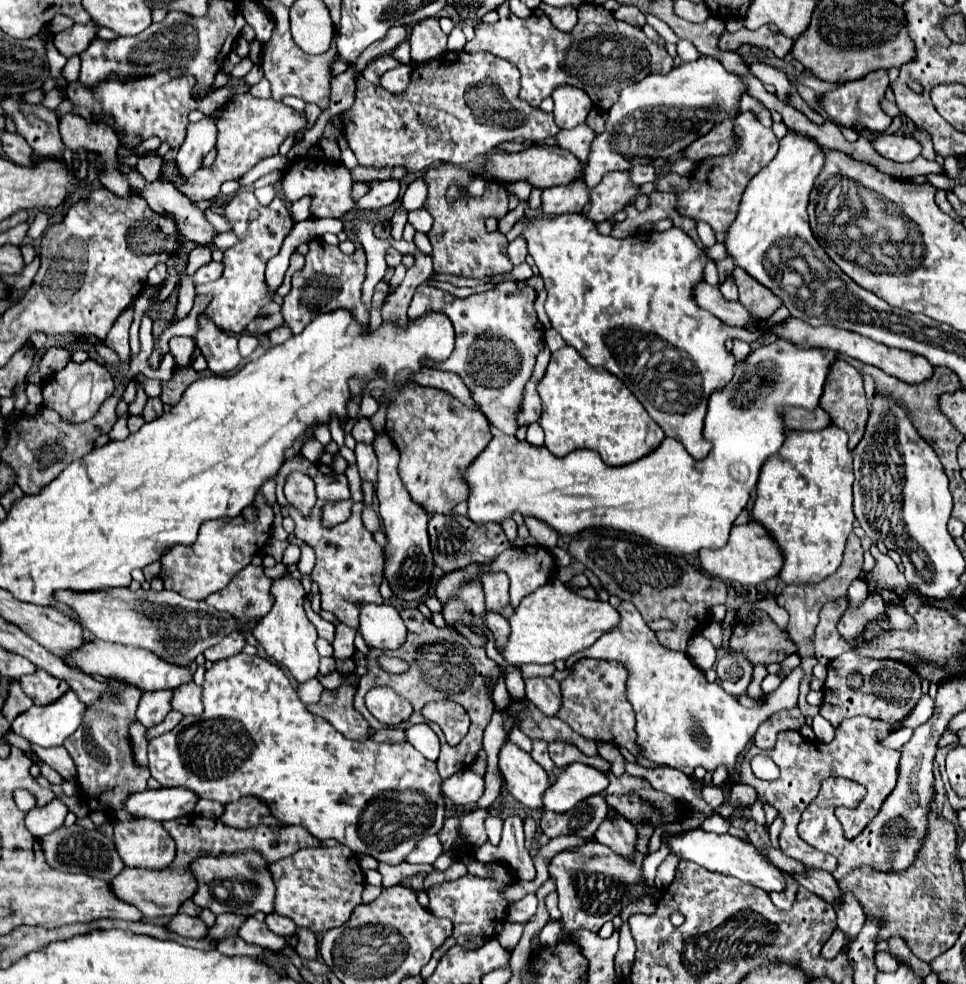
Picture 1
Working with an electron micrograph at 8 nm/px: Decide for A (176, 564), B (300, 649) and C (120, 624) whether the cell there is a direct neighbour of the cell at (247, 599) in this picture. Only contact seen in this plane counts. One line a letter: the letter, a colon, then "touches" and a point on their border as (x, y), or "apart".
A: touches (228, 582)
B: touches (272, 600)
C: touches (226, 611)

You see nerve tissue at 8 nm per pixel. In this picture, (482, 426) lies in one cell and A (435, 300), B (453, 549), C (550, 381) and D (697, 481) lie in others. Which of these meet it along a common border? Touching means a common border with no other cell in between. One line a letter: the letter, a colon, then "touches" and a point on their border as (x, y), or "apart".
A: touches (484, 415)
B: touches (440, 513)
C: apart
D: touches (473, 461)

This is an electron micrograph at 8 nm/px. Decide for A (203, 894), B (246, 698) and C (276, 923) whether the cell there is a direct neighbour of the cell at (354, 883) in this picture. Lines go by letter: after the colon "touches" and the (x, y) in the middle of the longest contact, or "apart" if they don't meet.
A: touches (274, 885)
B: touches (349, 849)
C: touches (286, 916)

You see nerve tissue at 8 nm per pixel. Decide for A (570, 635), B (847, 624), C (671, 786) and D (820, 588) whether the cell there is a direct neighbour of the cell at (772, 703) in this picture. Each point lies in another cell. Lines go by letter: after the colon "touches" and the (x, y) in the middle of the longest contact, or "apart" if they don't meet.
A: touches (599, 637)
B: apart
C: touches (675, 768)
D: touches (799, 684)

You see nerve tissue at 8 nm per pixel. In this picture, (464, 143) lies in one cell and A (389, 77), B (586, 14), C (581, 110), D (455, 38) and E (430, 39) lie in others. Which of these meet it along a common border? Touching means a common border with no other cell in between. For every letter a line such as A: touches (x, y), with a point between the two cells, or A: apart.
A: touches (401, 91)
B: touches (511, 64)
C: touches (555, 121)
D: touches (454, 52)
E: touches (429, 59)

